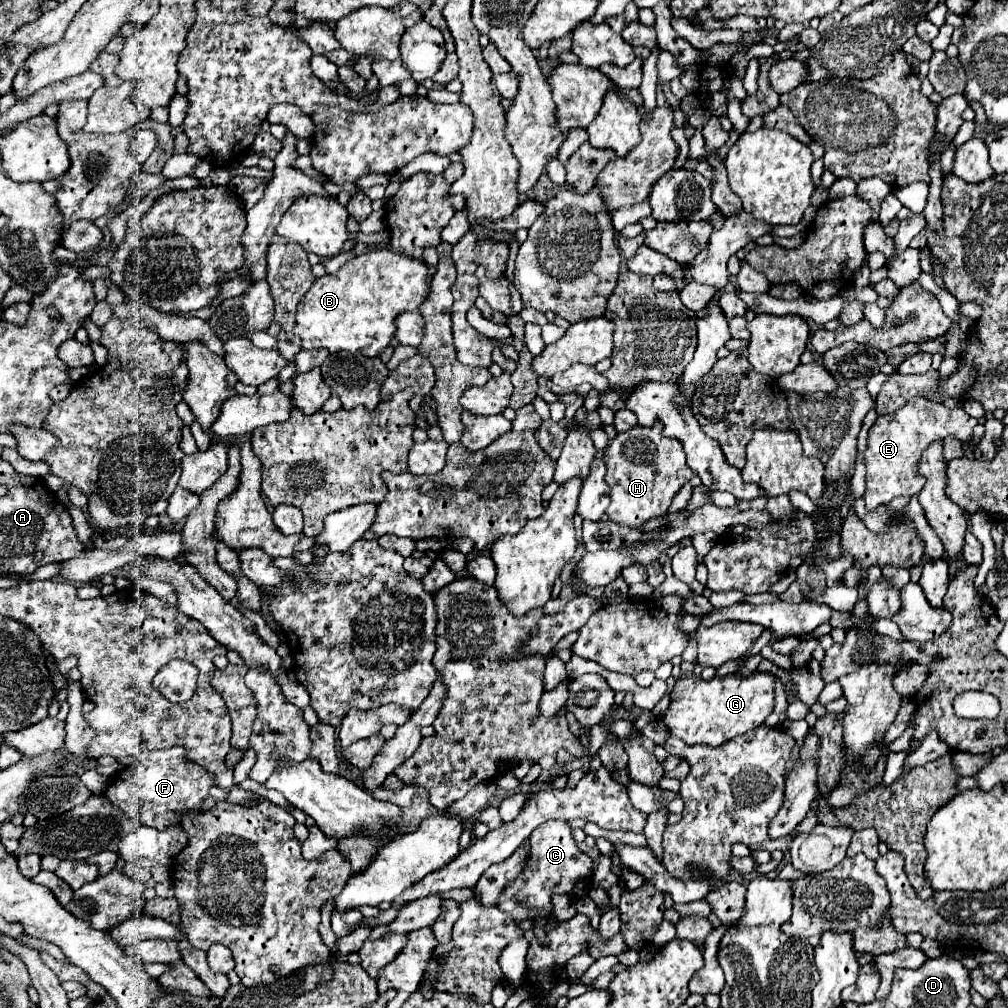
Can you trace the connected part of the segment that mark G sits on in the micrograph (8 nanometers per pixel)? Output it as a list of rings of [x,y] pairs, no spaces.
[[[757,671],[749,677],[727,675],[723,679],[713,677],[711,681],[699,675],[679,679],[671,691],[671,705],[663,715],[663,723],[671,735],[687,745],[719,747],[737,735],[753,731],[769,717],[775,707],[775,681],[777,677]]]

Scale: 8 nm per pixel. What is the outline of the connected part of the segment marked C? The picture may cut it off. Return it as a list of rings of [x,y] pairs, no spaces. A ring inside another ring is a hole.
[[[551,821],[551,823],[543,823],[539,825],[531,837],[531,859],[527,869],[515,879],[515,883],[511,883],[503,895],[499,897],[497,907],[505,913],[509,913],[517,923],[523,919],[531,919],[533,911],[531,909],[539,909],[539,911],[551,911],[551,895],[553,893],[571,893],[573,885],[577,879],[589,879],[591,877],[591,857],[585,855],[583,851],[579,851],[573,835],[571,835],[571,827],[567,823],[559,823]],[[517,901],[525,903],[529,909],[521,909],[517,905]]]

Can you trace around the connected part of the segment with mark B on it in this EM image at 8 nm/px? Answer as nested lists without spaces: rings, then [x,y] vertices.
[[[387,247],[357,255],[351,261],[347,261],[337,273],[315,279],[307,295],[299,301],[293,333],[301,337],[303,349],[327,349],[329,353],[349,351],[363,353],[365,357],[379,357],[397,331],[393,325],[395,317],[401,311],[417,309],[419,303],[423,303],[423,299],[427,297],[427,279],[429,271],[423,261],[411,259],[409,255],[393,253]]]

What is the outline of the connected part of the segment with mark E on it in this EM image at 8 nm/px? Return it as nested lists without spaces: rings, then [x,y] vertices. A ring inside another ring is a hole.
[[[913,399],[899,411],[877,417],[877,421],[869,427],[867,449],[863,453],[867,467],[867,489],[863,499],[867,509],[873,511],[875,507],[885,505],[899,495],[917,495],[925,485],[925,479],[915,473],[921,451],[931,441],[945,439],[947,435],[955,435],[965,443],[971,439],[975,425],[977,419],[969,417],[963,409],[947,409],[943,403],[929,399]]]

